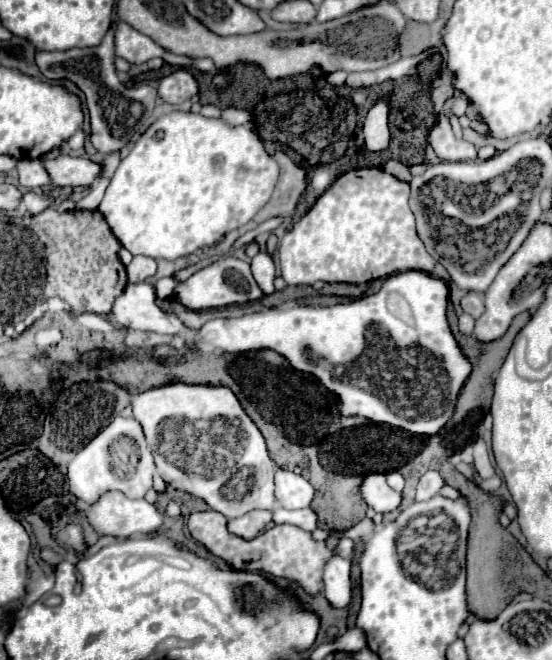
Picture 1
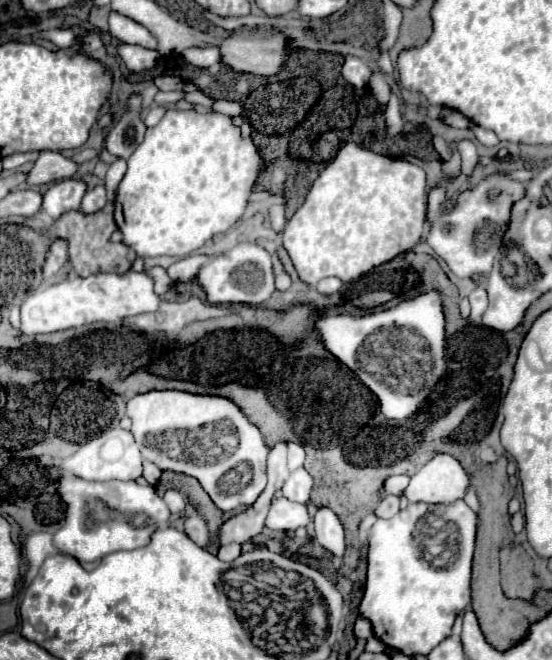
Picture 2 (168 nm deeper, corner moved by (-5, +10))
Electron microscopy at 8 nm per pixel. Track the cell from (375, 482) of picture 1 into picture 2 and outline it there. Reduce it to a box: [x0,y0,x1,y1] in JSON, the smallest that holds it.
[405,454,469,504]

